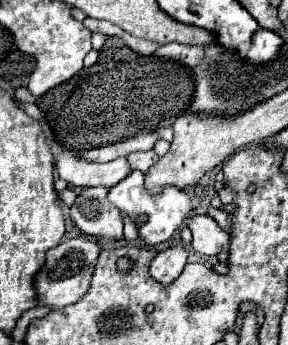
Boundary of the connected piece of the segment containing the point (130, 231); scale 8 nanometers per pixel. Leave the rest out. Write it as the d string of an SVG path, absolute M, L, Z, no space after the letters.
M121 212L124 222L124 239L129 244L138 238L138 231L135 223L123 212Z

